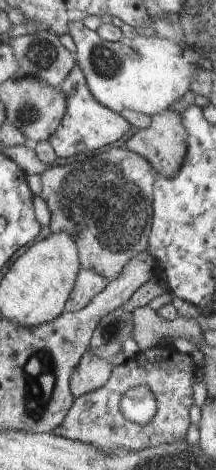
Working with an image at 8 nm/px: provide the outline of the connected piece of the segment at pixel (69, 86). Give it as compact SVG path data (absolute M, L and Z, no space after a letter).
M78 63L72 68L61 89L68 102L67 114L57 133L49 140L57 156L70 158L77 154L90 153L120 140L130 130L131 124L122 118L122 115L98 104L98 100L90 92L86 75Z

